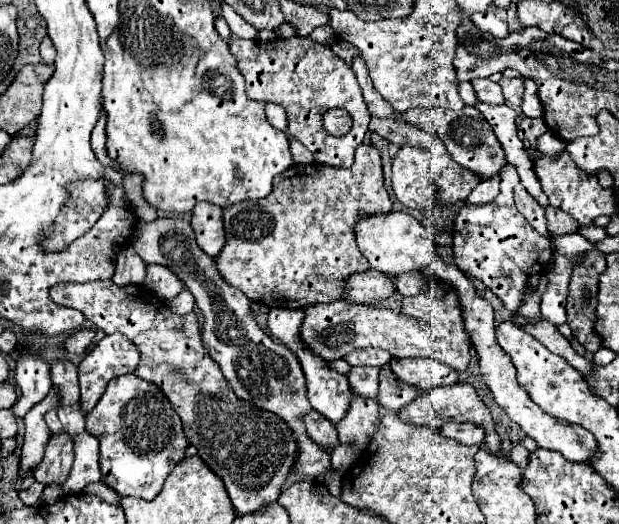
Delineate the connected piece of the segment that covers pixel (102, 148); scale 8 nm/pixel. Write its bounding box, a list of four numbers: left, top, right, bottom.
[91,112,118,169]

